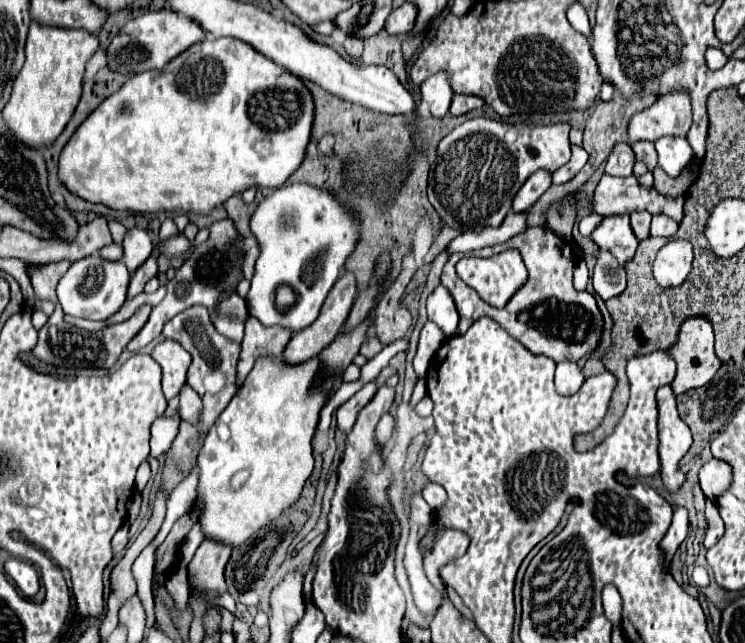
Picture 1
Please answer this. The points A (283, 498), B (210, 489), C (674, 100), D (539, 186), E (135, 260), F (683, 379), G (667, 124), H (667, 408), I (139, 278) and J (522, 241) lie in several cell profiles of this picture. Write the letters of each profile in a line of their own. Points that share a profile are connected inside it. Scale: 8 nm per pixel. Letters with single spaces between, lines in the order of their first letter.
A B
C G
D
E
F
H
I
J

